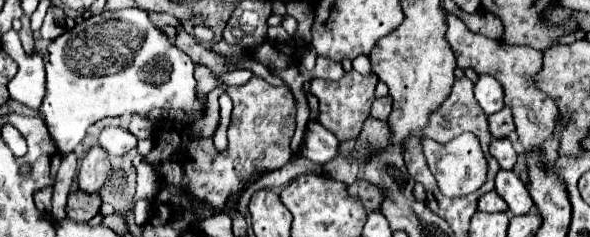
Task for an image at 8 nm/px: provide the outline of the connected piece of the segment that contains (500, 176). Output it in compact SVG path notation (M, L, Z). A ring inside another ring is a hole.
M501 169L497 173L495 191L503 197L503 201L509 205L509 211L513 215L525 215L533 207L533 201L529 197L527 187L523 185L523 181L513 171Z

